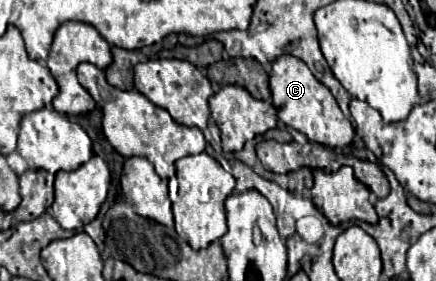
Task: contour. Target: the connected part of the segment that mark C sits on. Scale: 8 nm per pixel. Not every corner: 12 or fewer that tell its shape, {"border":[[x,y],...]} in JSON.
{"border":[[293,55],[269,89],[277,119],[329,149],[355,129],[331,91]]}

